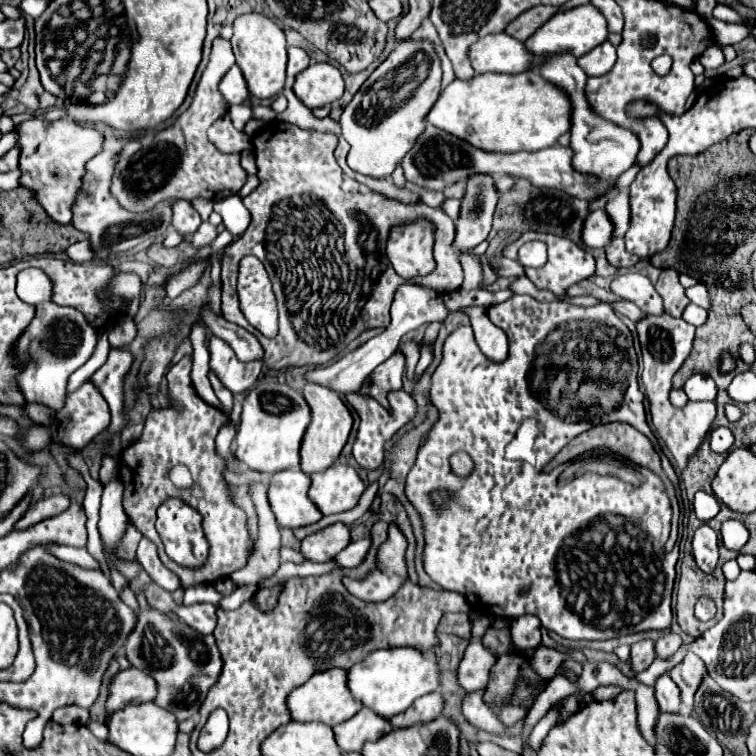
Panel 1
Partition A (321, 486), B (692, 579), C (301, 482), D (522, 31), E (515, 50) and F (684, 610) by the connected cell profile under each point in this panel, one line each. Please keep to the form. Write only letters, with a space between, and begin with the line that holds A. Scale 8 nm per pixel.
A
B F
C
D
E

